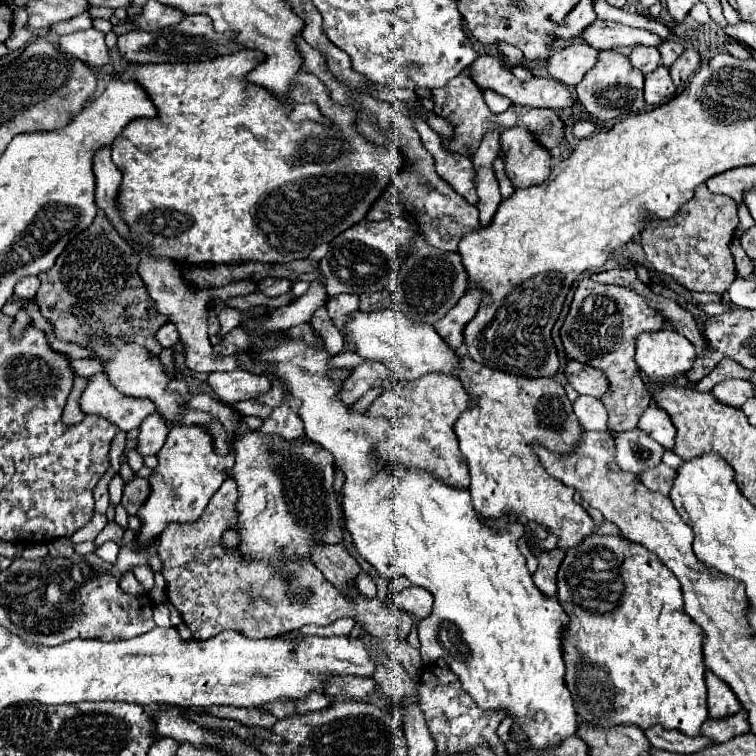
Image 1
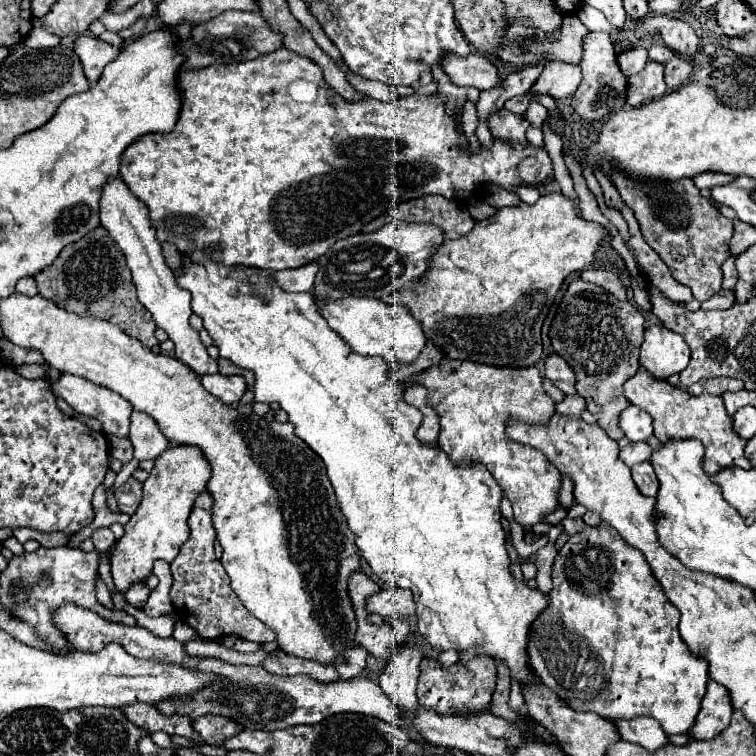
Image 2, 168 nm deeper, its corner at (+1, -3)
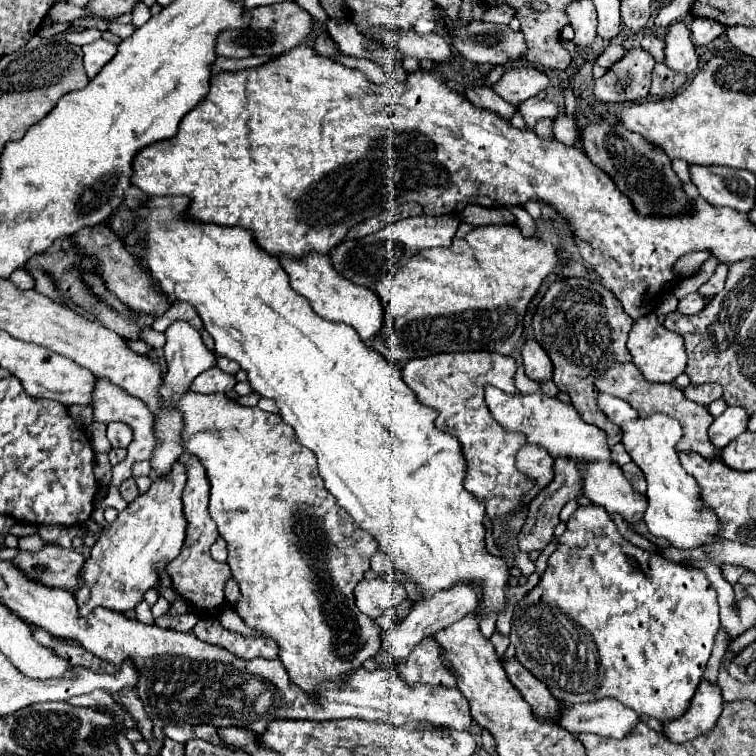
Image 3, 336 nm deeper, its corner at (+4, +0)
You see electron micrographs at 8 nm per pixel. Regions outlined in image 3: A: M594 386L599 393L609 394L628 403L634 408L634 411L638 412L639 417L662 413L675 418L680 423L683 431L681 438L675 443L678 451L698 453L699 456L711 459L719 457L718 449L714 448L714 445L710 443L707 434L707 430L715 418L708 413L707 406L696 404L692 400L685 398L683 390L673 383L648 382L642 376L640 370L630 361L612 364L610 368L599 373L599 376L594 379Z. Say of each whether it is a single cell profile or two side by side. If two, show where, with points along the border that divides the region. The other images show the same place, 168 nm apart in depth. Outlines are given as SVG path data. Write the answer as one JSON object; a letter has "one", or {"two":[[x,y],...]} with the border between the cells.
{"A":"one"}

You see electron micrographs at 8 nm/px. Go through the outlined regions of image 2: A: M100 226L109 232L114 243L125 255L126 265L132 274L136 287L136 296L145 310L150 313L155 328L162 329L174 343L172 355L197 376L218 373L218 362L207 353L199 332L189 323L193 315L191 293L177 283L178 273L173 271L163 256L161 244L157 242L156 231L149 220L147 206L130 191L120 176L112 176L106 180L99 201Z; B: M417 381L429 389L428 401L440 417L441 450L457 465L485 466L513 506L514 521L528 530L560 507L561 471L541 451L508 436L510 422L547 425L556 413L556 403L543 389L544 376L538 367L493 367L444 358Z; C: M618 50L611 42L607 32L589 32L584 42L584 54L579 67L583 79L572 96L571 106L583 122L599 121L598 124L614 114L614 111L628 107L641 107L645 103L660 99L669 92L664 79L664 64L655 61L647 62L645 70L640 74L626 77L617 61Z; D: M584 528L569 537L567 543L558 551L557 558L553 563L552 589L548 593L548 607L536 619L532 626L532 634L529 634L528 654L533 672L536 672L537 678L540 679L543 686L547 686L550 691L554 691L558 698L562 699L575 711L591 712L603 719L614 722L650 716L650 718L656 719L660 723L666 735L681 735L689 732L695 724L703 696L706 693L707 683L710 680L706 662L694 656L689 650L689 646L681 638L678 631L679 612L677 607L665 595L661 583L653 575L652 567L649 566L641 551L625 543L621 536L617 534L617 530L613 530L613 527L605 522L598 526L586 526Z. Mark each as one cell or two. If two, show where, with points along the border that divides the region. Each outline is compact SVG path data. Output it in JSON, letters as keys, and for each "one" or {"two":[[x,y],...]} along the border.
{"A":"one","B":"one","C":{"two":[[628,78],[626,101],[629,106]]},"D":"one"}

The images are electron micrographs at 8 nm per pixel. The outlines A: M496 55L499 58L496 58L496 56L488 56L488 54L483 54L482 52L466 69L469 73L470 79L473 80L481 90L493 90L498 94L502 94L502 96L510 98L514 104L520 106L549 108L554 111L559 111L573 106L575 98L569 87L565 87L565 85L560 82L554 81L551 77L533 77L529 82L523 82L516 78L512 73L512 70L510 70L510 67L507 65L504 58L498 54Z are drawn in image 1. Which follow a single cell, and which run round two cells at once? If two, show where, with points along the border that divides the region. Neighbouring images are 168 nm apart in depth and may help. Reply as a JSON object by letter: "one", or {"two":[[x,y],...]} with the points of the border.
{"A":"one"}

